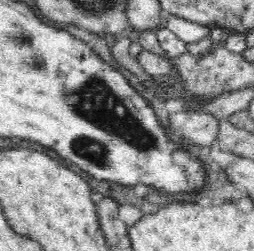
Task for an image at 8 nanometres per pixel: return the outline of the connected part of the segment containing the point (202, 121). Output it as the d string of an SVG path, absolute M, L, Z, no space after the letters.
M176 108L169 115L167 129L177 140L185 139L196 145L210 146L217 139L219 122L211 113Z

